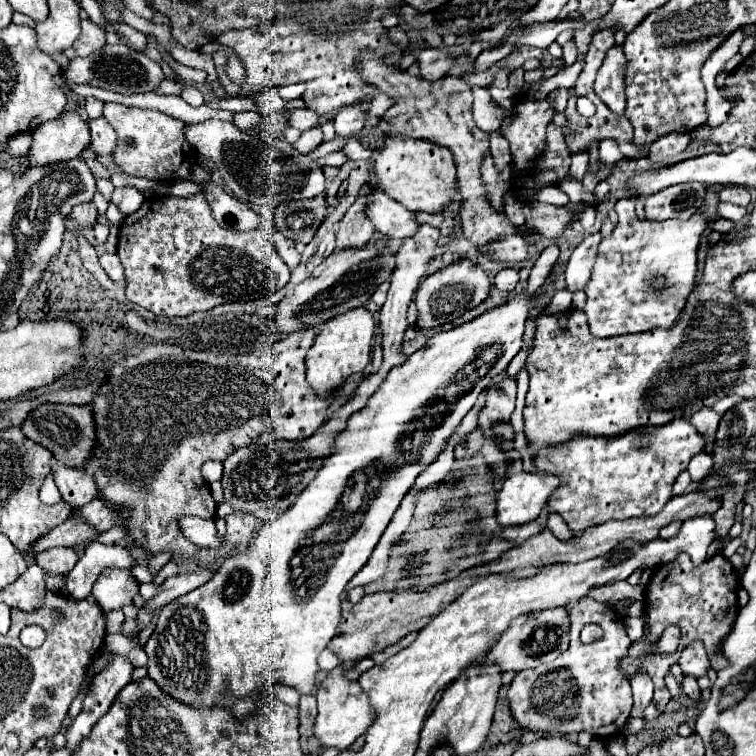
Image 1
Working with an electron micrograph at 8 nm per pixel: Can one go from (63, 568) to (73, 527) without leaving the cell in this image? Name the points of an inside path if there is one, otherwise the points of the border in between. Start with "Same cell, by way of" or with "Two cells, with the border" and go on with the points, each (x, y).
Two cells, with the border (32, 559), (34, 556), (36, 556), (36, 554), (46, 551), (48, 550), (48, 548), (51, 547), (66, 547), (68, 550), (73, 550)

